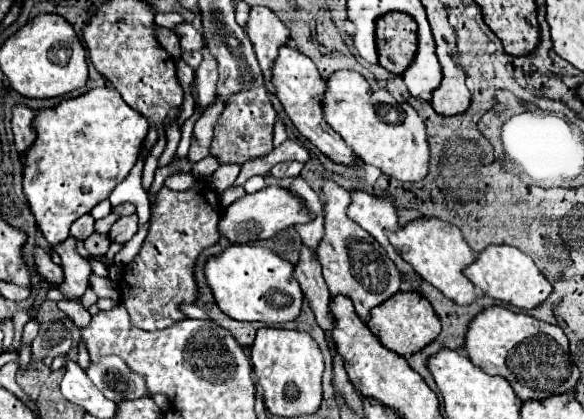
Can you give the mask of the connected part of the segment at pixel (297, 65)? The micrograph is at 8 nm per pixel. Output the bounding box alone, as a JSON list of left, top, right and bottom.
[271,45,355,165]

